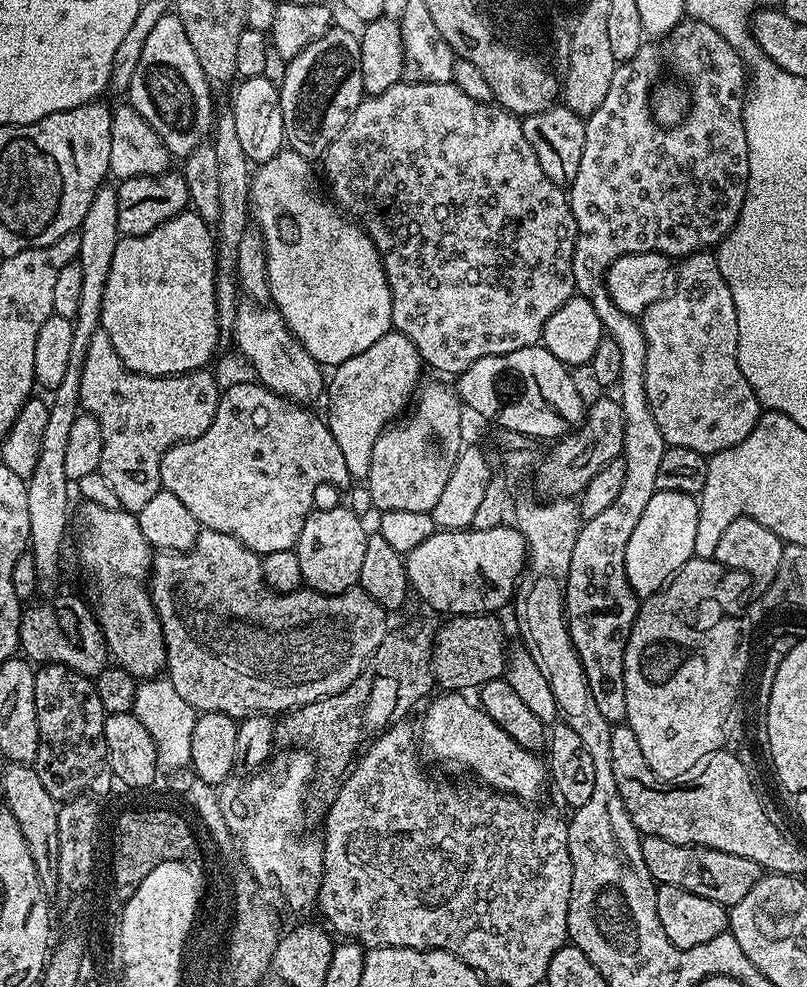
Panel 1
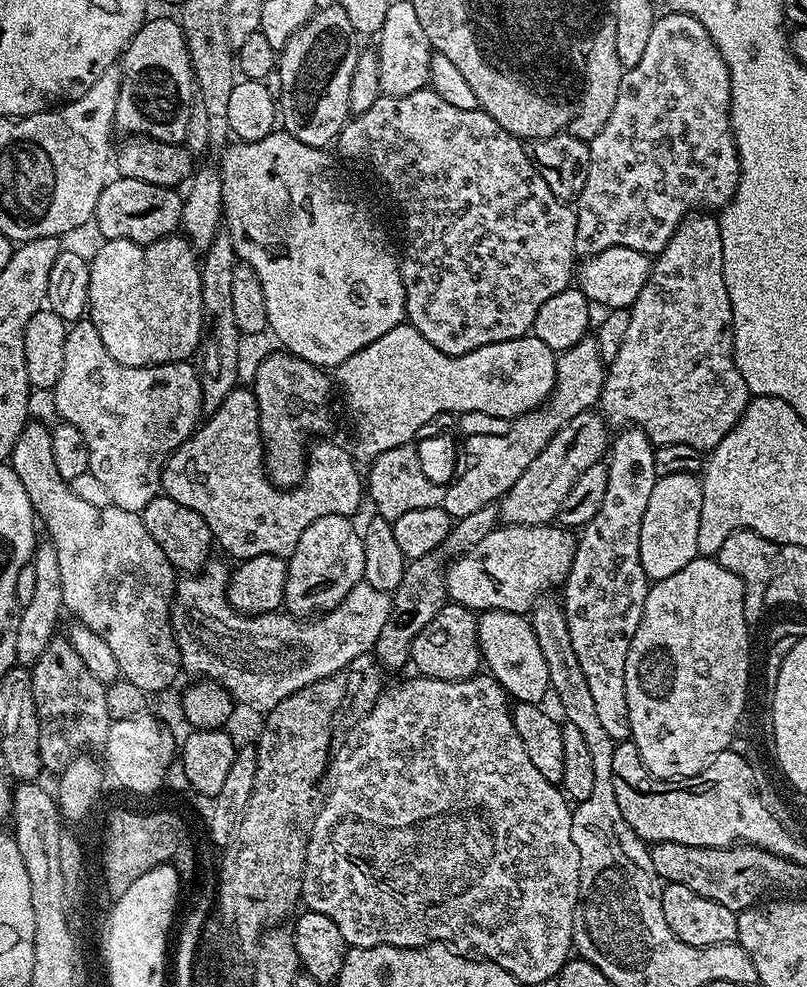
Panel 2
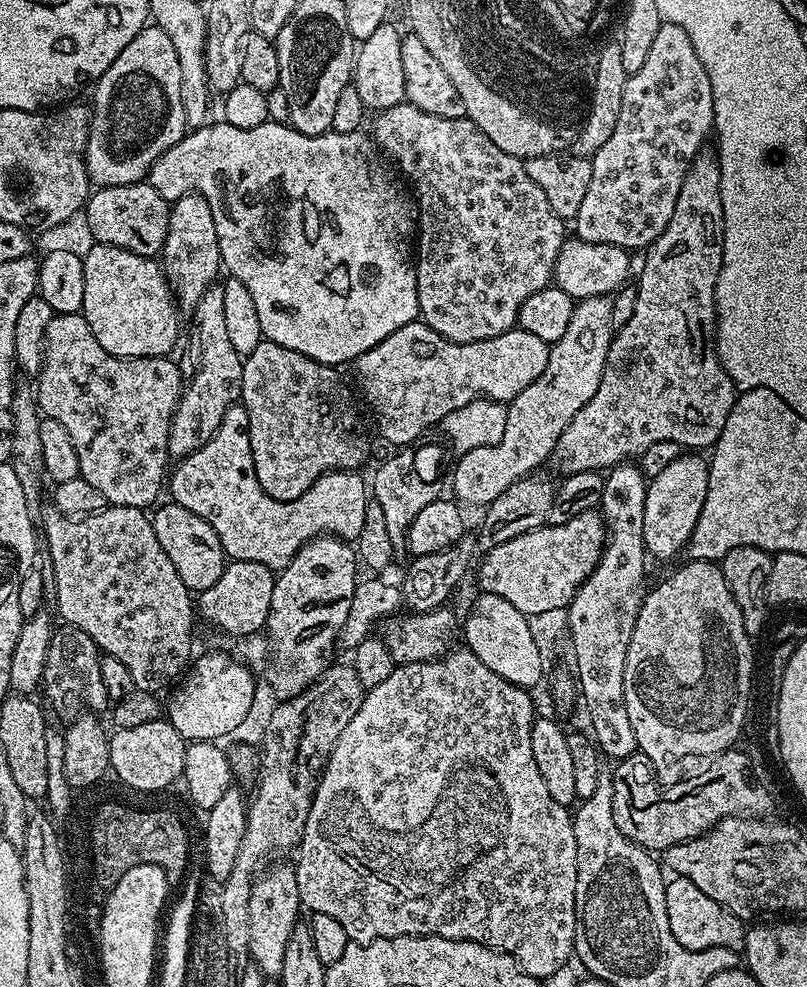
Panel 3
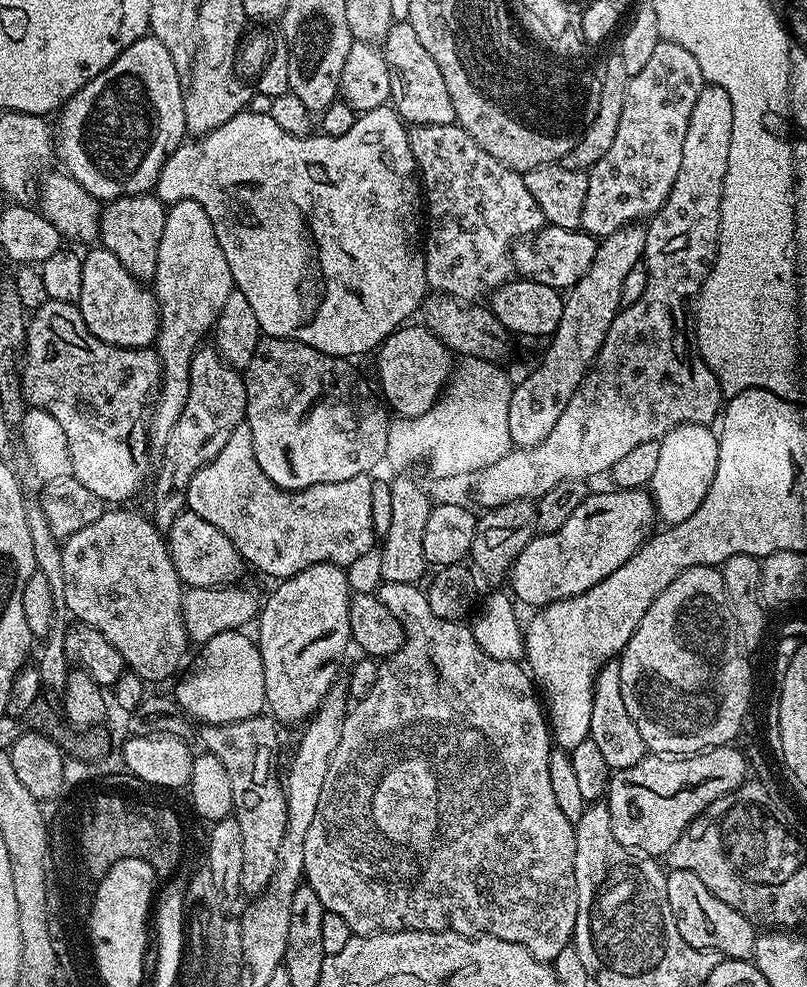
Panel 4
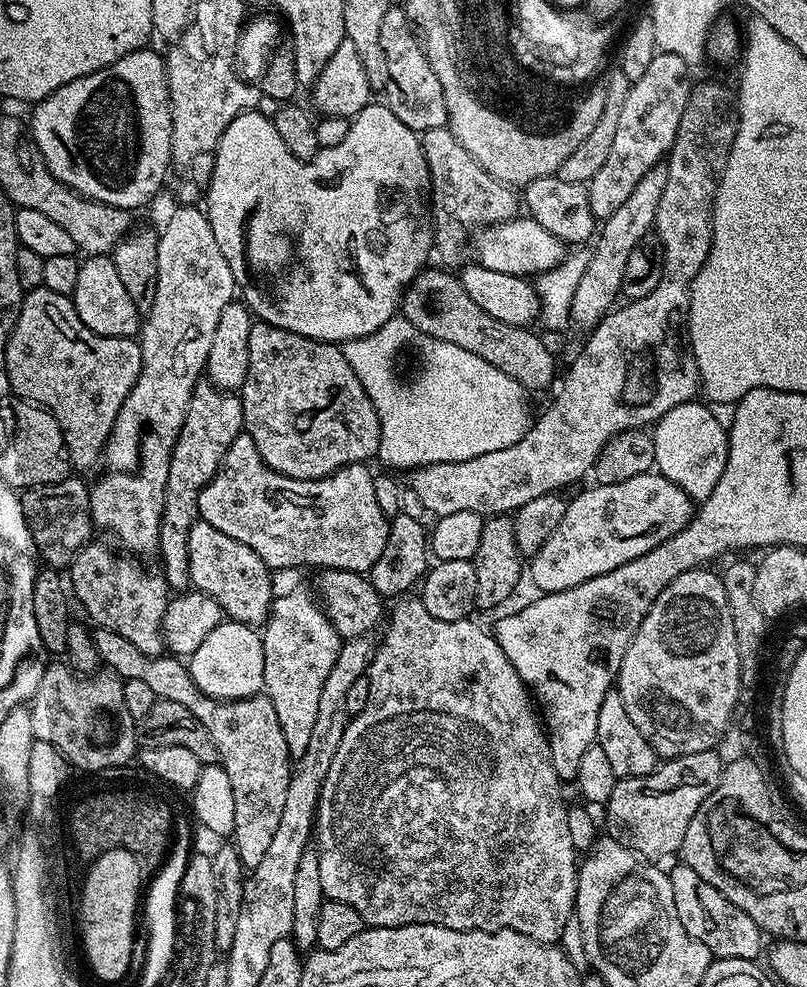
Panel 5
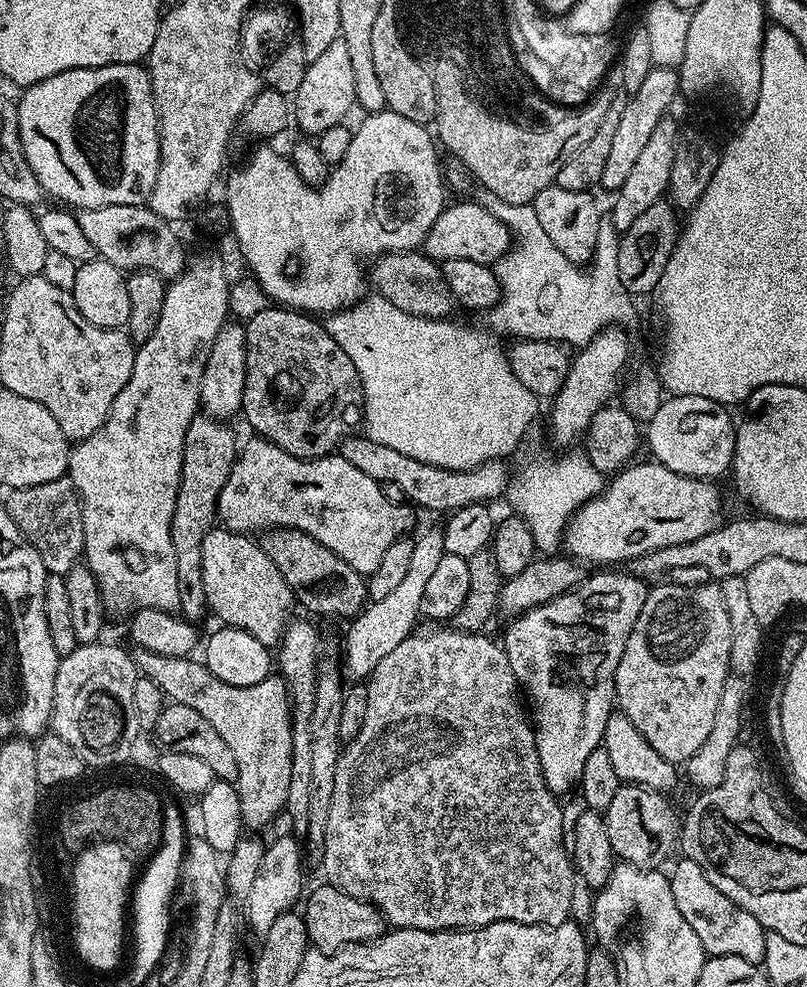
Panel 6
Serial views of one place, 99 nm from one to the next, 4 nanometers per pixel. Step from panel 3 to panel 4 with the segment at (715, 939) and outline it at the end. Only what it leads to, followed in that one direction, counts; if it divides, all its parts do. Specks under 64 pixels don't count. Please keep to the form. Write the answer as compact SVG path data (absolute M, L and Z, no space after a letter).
M671 869L666 875L666 894L674 922L678 926L678 934L682 934L690 946L719 952L721 957L730 960L753 959L758 932L752 921L734 910L734 906L726 906L722 898L706 890L705 884L698 879L698 874L690 874L690 870Z

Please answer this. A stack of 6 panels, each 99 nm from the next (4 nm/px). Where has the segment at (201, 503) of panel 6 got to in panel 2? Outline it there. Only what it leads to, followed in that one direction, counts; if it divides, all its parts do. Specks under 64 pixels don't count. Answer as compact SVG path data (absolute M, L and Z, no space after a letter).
M226 230L216 233L210 242L207 252L203 253L200 265L202 278L202 306L205 317L210 321L206 328L206 335L198 349L198 371L204 412L211 414L222 406L222 402L233 388L237 387L240 376L240 340L242 333L236 329L234 322L234 305L230 295L234 266L238 263L232 236Z

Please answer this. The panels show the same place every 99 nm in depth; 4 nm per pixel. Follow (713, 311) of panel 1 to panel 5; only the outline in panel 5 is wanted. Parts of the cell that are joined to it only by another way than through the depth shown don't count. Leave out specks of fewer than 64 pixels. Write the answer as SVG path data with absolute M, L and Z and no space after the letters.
M712 80L706 81L705 84L698 84L698 82L692 84L692 92L688 96L686 110L682 110L682 118L678 122L678 134L674 138L674 146L666 157L666 186L662 189L662 198L658 202L658 210L656 211L654 236L659 243L662 255L661 277L658 278L658 284L645 297L629 300L624 304L625 308L617 307L609 312L608 315L603 316L596 324L596 327L587 333L588 341L581 346L580 353L573 358L572 365L569 366L568 373L564 376L564 381L559 381L558 387L560 386L560 389L557 390L556 397L552 400L552 405L537 420L535 417L534 422L529 423L528 432L518 442L514 442L514 446L506 446L506 450L493 450L491 454L478 454L478 458L470 458L466 462L427 464L425 468L417 468L411 471L409 475L411 476L410 486L416 496L416 500L426 511L433 512L433 517L439 518L446 514L458 514L462 510L477 512L479 516L485 518L515 513L516 509L526 506L526 502L543 500L549 495L547 492L556 492L559 488L564 488L567 484L572 484L575 480L582 479L584 475L588 476L593 471L600 452L616 435L622 434L623 431L629 431L631 428L647 429L649 426L655 425L656 421L661 420L667 412L674 410L674 406L682 406L697 399L698 393L701 391L700 372L696 368L696 360L691 354L690 344L686 339L688 289L692 287L692 280L702 270L702 266L710 252L710 246L712 245L712 207L714 206L714 198L720 185L720 179L726 170L726 162L730 158L730 150L734 146L737 119L738 100L734 95L733 89L731 92L726 85L715 84Z

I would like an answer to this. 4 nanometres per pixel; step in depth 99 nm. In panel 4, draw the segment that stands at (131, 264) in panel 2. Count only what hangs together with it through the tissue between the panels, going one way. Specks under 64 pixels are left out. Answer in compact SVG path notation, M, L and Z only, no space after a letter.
M96 246L88 251L82 256L82 294L78 307L90 334L119 348L153 347L156 333L160 331L160 308L156 305L155 291L135 280L110 250Z

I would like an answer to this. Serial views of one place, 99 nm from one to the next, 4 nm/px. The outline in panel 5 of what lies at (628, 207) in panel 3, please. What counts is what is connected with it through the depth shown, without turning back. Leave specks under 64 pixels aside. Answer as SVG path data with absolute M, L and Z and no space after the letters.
M657 51L654 62L650 62L642 78L629 83L610 154L605 164L598 169L598 174L594 174L586 186L590 210L596 215L597 221L603 222L610 214L614 214L614 210L618 210L618 206L630 198L634 186L642 182L645 174L657 167L671 152L682 110L686 110L686 102L692 92L688 72L690 65L678 58L678 54Z

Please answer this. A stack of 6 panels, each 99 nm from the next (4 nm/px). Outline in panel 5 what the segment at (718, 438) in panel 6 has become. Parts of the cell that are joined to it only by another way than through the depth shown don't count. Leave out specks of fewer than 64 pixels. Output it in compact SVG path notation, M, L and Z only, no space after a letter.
M689 402L682 406L674 406L674 410L670 410L663 416L661 420L656 421L654 431L651 433L654 444L655 471L666 477L670 482L674 482L684 493L693 500L693 502L703 502L706 498L710 498L710 494L714 490L714 486L718 486L718 478L722 478L722 470L726 470L726 458L728 457L728 429L725 421L720 421L714 413L713 409L707 403Z

